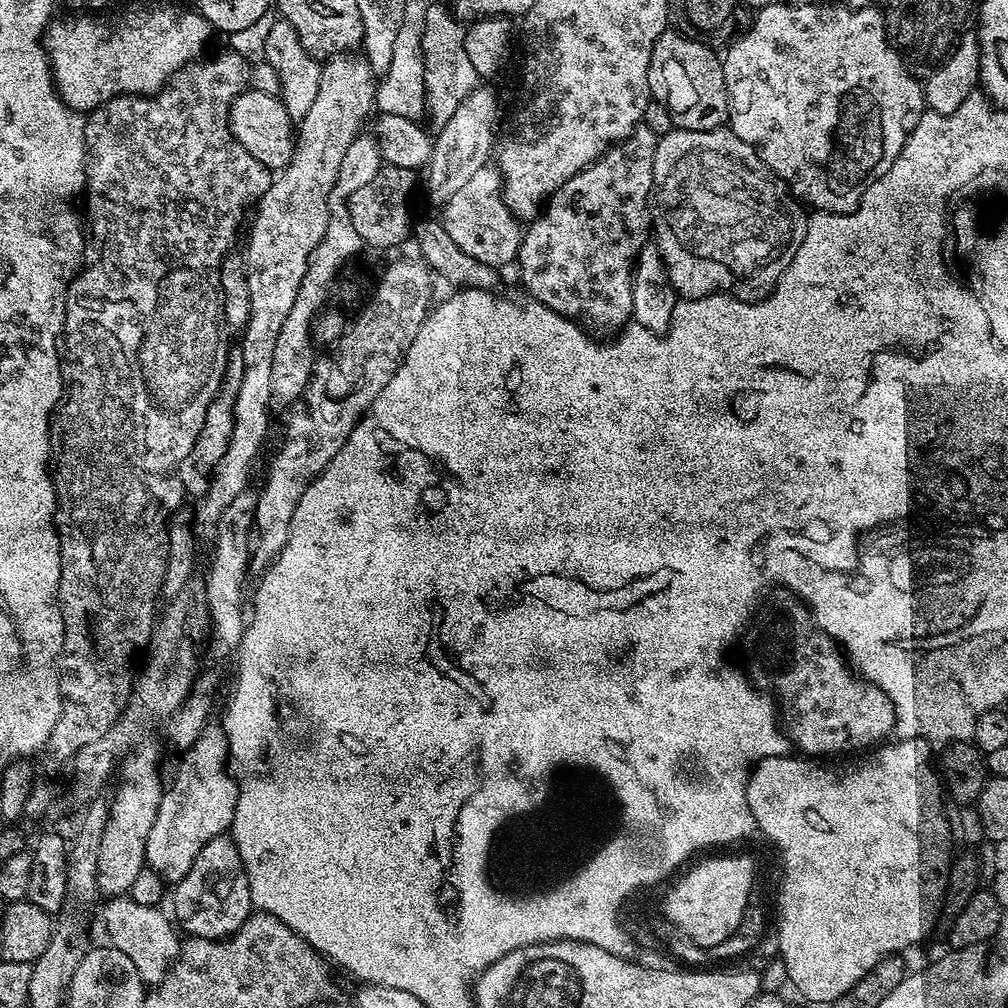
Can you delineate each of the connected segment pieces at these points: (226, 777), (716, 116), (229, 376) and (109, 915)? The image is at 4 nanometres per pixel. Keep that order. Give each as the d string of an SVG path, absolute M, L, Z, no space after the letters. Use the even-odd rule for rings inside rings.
M209 722L194 746L183 749L172 788L163 789L156 805L154 826L148 828L147 867L154 869L169 885L175 886L190 870L194 858L210 838L225 835L232 827L238 806L236 778L229 771L228 739L219 723Z
M665 30L654 42L650 54L650 70L648 71L648 90L651 99L664 106L670 114L673 125L684 128L688 132L698 130L714 130L725 127L728 119L728 91L724 81L724 66L719 55L715 56L713 49L701 40L692 40L675 30Z
M239 348L229 353L227 365L224 368L223 378L220 380L219 390L204 415L202 430L191 447L191 452L179 464L179 480L183 484L185 495L194 500L204 497L209 490L209 482L212 480L212 472L216 468L222 455L233 437L234 430L234 406L237 404L239 387L242 386L242 375L245 366L242 361L242 352Z
M116 894L111 898L113 900L104 904L104 928L112 939L109 940L111 947L122 950L122 954L126 954L130 962L134 962L145 985L159 984L178 956L180 940L176 938L176 932L172 929L173 921L168 921L159 912L161 909L157 905L134 902L131 895Z

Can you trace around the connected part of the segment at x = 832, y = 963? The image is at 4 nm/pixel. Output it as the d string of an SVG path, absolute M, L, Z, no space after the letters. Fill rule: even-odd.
M896 738L893 744L888 744L889 742L881 743L879 746L873 747L871 751L861 758L857 764L832 764L836 762L821 762L816 758L801 758L796 754L789 754L787 756L767 756L765 760L761 760L759 764L753 767L749 778L748 778L748 789L746 790L746 802L748 803L748 809L750 814L754 818L756 823L756 828L758 832L761 832L770 843L776 847L776 852L780 855L780 889L777 890L776 896L780 901L776 904L776 944L780 947L778 950L778 956L785 963L786 974L788 975L787 983L789 985L797 988L802 995L807 996L808 1000L812 1004L824 1004L824 1006L831 1006L834 1001L838 998L842 998L842 994L846 994L854 987L859 980L862 979L866 973L872 969L872 967L878 962L882 962L882 958L887 956L895 956L897 954L903 953L905 950L903 948L912 948L924 935L927 934L928 928L924 924L935 925L938 920L938 913L941 911L941 900L944 896L944 890L948 885L948 871L950 865L950 855L948 856L948 848L953 847L953 842L948 836L948 824L947 824L947 814L945 812L946 800L942 795L942 780L938 775L937 769L932 768L928 763L933 763L934 752L932 756L933 749L930 747L929 741L923 738Z

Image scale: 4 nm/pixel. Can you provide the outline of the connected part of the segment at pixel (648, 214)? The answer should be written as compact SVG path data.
M638 126L619 144L611 145L600 159L596 160L588 168L581 170L578 174L574 174L574 178L567 180L555 194L548 197L540 215L527 225L524 232L524 241L520 243L518 257L520 280L524 283L525 290L528 291L525 293L531 299L538 300L556 313L567 316L568 319L575 319L584 323L587 327L592 326L598 330L614 330L613 332L616 332L629 323L633 308L632 286L636 259L640 256L645 244L649 243L650 233L654 228L650 201L652 199L652 183L654 182L654 150L656 149L657 139L658 137L654 130Z

